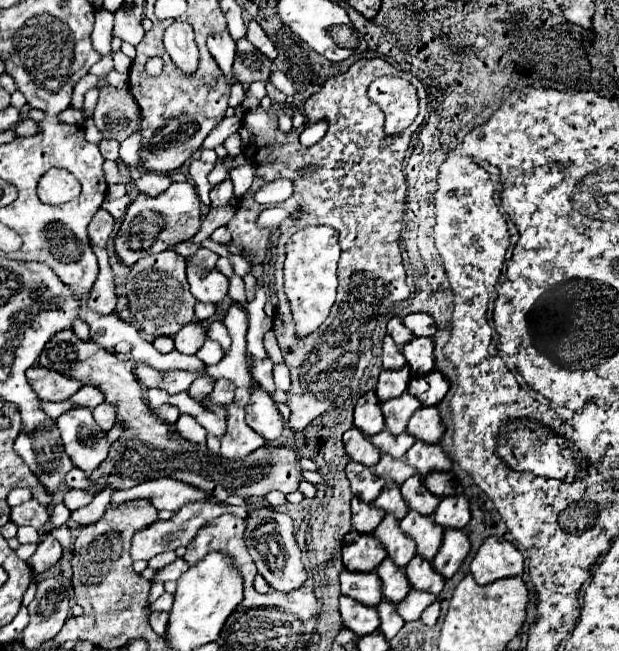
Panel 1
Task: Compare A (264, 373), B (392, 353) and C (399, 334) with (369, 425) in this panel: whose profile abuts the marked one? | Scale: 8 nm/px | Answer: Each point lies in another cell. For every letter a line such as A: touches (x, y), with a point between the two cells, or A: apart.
A: apart
B: apart
C: apart

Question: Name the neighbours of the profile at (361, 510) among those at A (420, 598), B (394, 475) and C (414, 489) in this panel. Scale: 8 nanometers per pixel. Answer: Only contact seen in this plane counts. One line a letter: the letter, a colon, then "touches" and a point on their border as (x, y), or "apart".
A: apart
B: apart
C: apart

